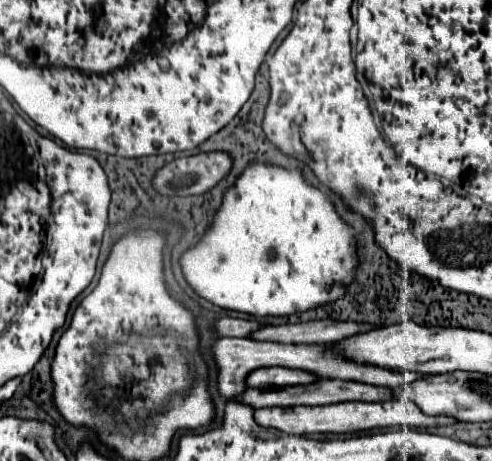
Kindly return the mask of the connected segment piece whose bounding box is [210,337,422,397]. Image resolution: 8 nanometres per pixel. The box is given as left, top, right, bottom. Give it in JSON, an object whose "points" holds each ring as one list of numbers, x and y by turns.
{"points":[[222,337,212,343,212,359,218,367,218,379,216,387,218,393,224,397,236,397,242,391,246,391,246,375,260,367,288,367,288,369,300,369,310,371,320,381,322,379,344,379,344,381,358,381,366,385,376,387,400,387,416,377,422,375,394,375,394,371,380,371,380,367,358,367,358,363,342,363,342,359,334,359,334,355,328,351,326,345,282,345,282,343,260,343,252,339,234,339,234,337]]}

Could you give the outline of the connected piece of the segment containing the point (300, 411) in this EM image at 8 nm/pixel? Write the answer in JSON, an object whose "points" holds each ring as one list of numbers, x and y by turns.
{"points":[[378,401,378,403,336,403,336,405,322,405,322,407,268,407,258,409,254,413,254,421,260,427,272,427,288,435,308,435,308,433,354,433,354,431,366,431,374,427,436,427,436,425,452,425,456,419,444,419,444,417,428,417,414,403,396,403,396,401]]}

